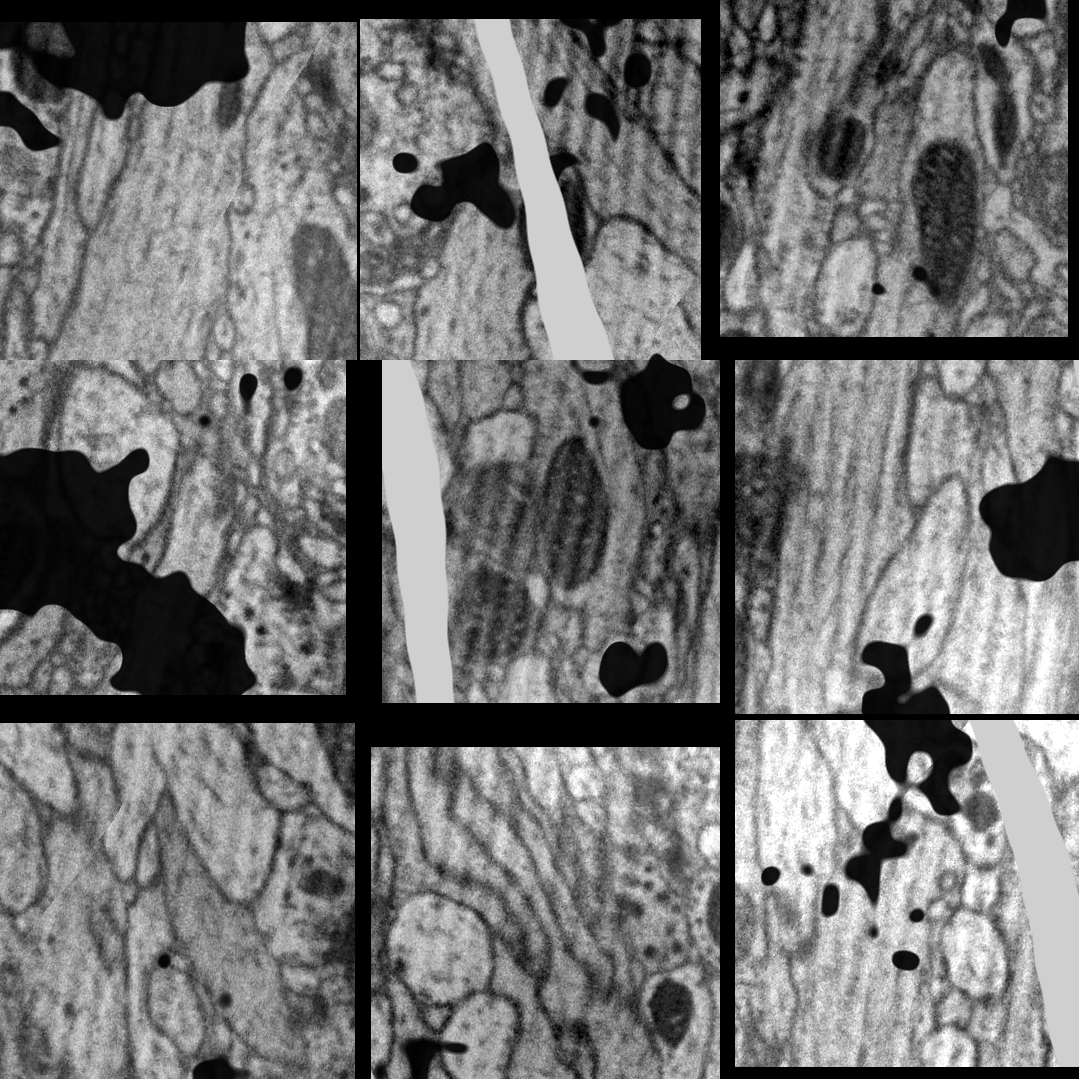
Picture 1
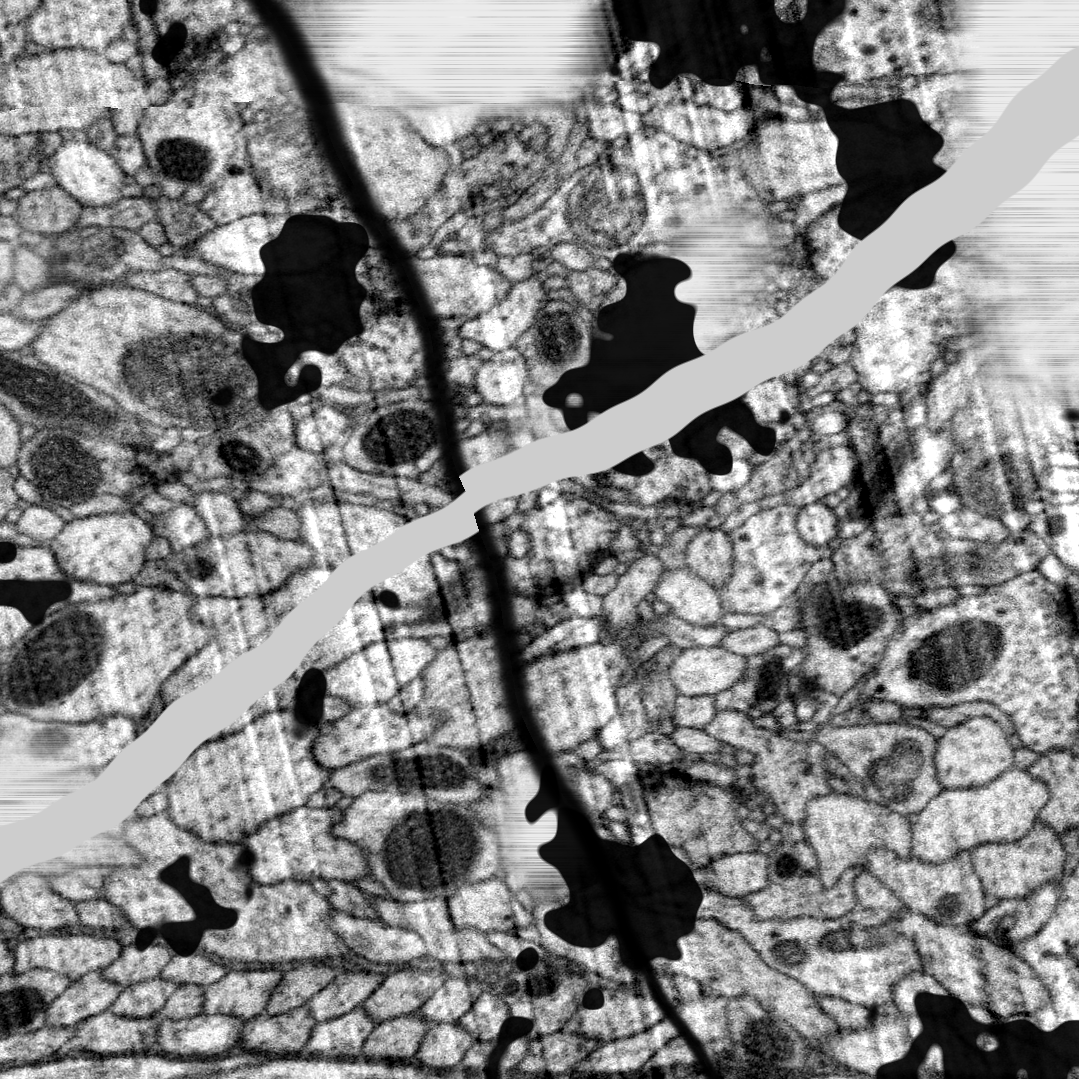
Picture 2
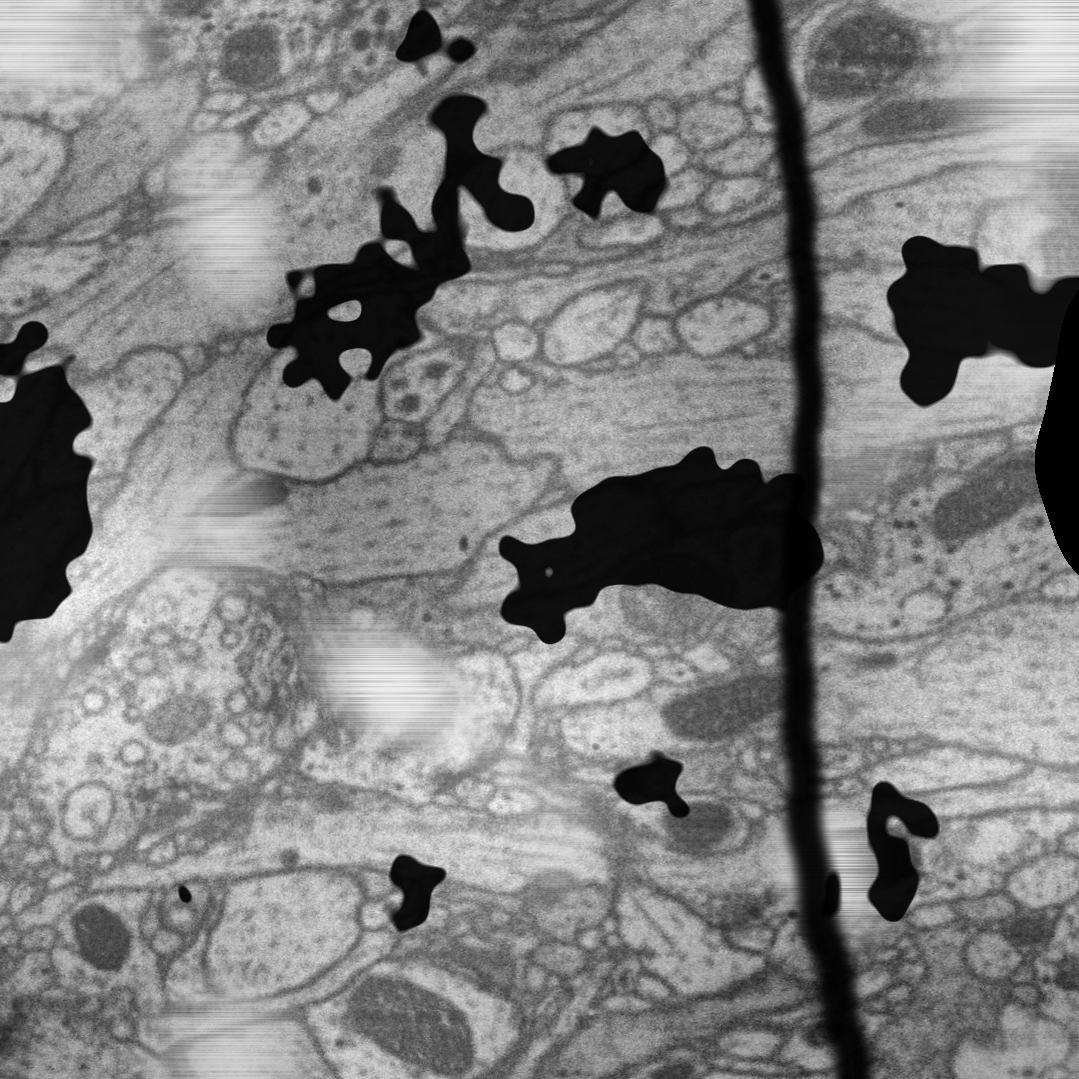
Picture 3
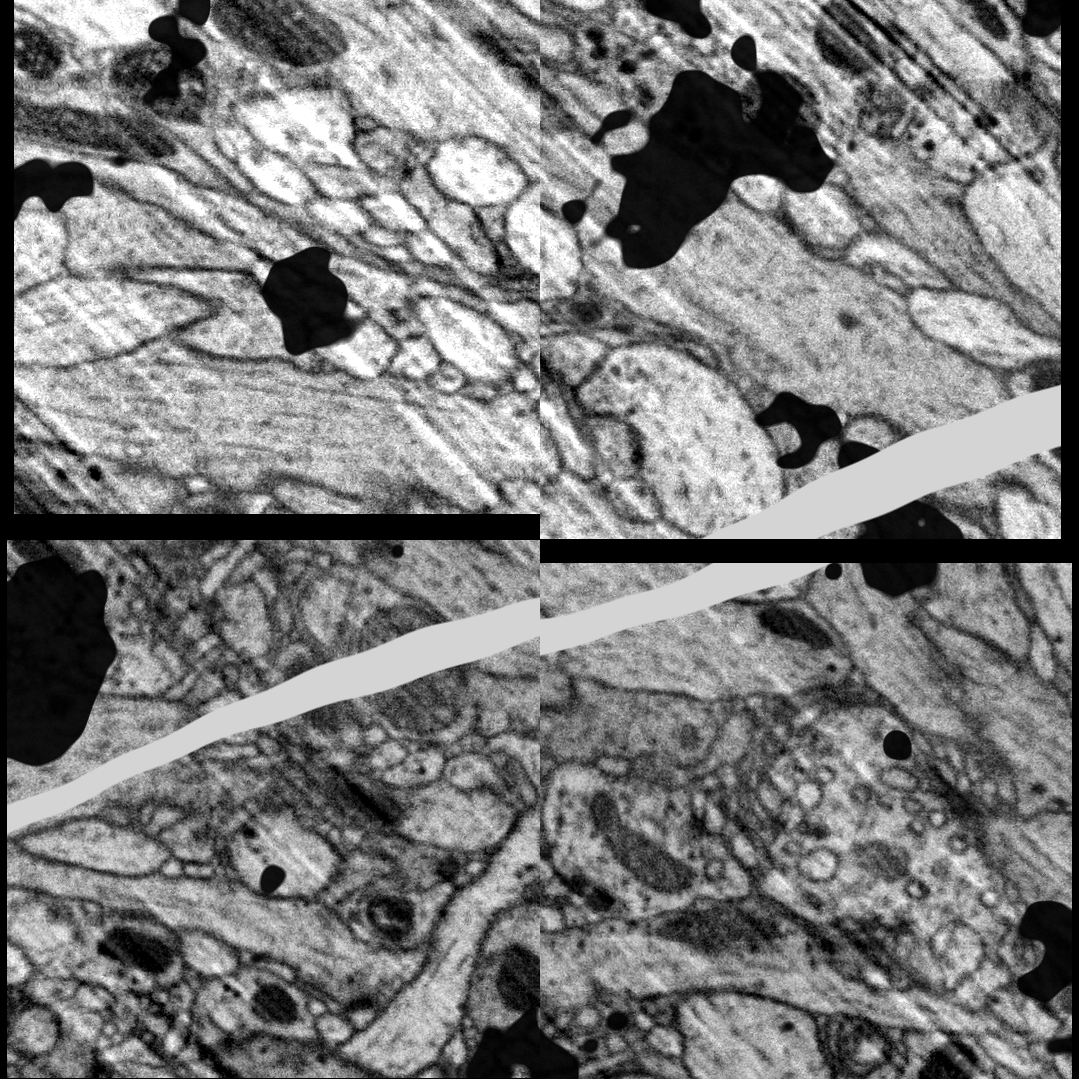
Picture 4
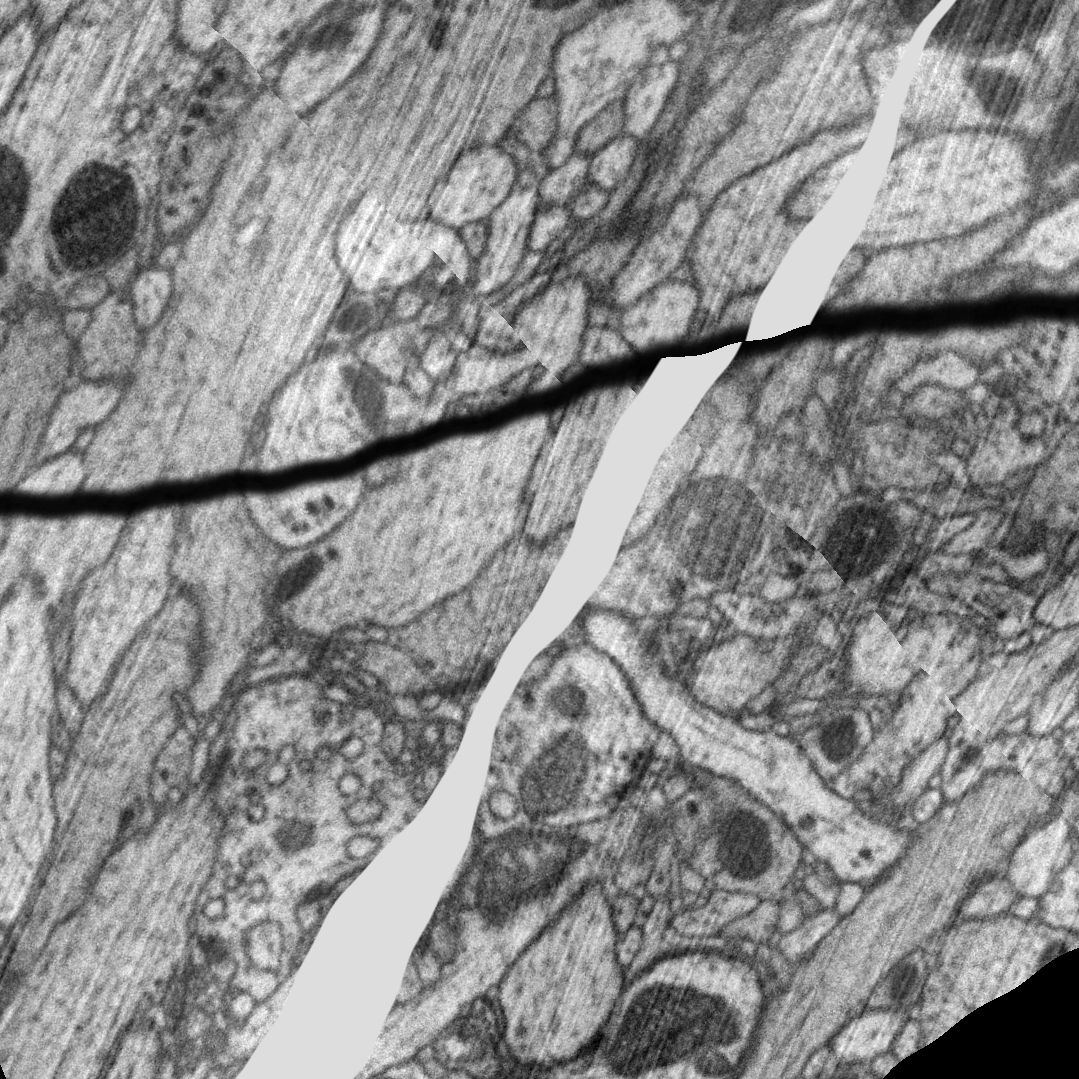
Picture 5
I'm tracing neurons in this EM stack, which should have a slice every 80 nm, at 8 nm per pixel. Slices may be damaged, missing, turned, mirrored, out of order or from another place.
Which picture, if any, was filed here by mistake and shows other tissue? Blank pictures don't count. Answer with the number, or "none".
2

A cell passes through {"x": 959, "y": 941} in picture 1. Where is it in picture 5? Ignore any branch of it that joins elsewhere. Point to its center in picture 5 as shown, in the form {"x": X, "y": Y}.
{"x": 545, "y": 337}

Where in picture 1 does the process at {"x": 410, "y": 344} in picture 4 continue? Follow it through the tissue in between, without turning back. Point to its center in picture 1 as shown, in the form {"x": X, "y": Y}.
{"x": 956, "y": 1008}

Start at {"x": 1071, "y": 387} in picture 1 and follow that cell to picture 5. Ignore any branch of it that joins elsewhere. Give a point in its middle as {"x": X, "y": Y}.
{"x": 608, "y": 166}

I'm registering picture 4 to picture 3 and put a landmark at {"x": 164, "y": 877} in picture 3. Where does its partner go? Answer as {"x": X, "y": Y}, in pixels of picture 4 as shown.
{"x": 883, "y": 1010}

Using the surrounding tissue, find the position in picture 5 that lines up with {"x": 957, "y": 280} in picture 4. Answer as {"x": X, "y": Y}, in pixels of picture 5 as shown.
{"x": 15, "y": 478}

